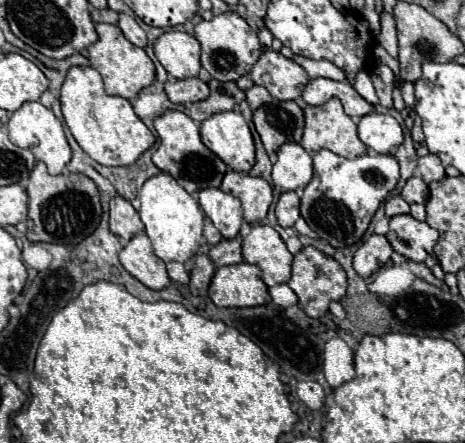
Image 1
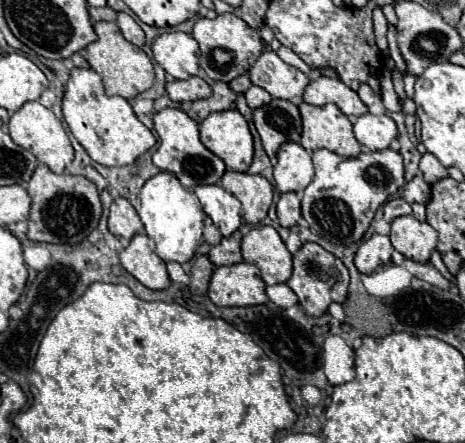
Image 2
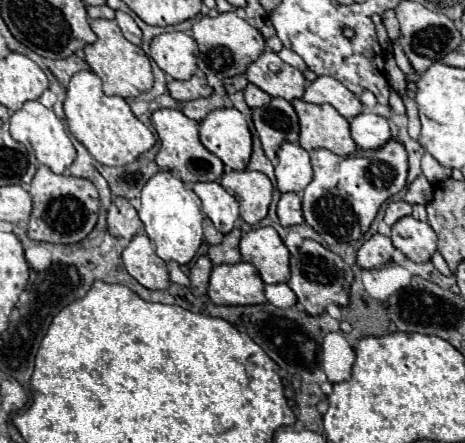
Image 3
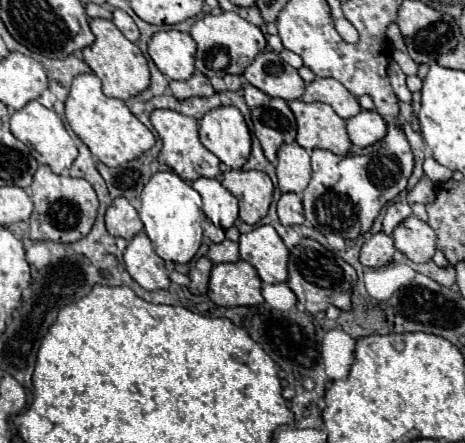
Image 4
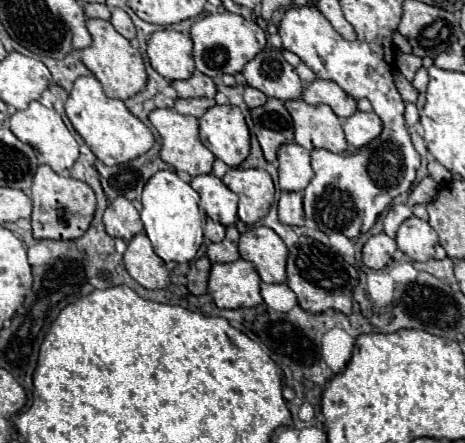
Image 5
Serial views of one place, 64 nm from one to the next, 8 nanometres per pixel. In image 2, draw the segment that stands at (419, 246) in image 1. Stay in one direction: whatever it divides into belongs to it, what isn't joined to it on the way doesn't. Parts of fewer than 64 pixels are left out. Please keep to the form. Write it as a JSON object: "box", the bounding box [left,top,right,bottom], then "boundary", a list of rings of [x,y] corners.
{"box":[390,216,438,262],"boundary":[[[398,216],[390,230],[392,246],[414,262],[428,262],[430,254],[436,250],[438,232],[426,224],[418,222],[414,216]]]}

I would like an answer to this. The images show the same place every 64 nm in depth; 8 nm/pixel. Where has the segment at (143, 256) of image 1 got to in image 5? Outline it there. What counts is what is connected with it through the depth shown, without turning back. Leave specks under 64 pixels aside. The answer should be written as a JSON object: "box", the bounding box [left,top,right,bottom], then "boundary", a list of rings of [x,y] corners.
{"box":[124,232,170,290],"boundary":[[[144,232],[136,234],[128,242],[128,248],[124,252],[124,264],[128,274],[148,290],[166,288],[170,284],[170,274],[166,270],[166,264],[164,260],[160,260],[160,256],[156,256]]]}

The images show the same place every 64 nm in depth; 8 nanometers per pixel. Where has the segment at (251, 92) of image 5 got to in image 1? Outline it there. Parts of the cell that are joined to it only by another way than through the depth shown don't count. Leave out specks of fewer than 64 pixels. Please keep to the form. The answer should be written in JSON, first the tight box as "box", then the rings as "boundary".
{"box":[246,86,272,110],"boundary":[[[252,86],[250,90],[246,90],[246,100],[248,100],[248,104],[250,104],[252,110],[258,110],[260,106],[270,104],[270,102],[272,102],[272,96],[268,94],[266,88],[262,88],[262,86]]]}

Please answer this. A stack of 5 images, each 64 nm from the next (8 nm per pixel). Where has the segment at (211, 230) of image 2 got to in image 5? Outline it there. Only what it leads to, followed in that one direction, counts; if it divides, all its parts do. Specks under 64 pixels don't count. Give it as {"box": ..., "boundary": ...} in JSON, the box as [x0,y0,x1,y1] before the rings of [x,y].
{"box":[204,218,226,242],"boundary":[[[206,218],[206,222],[204,222],[204,236],[210,242],[222,242],[224,240],[224,232],[226,232],[226,228],[222,224]]]}

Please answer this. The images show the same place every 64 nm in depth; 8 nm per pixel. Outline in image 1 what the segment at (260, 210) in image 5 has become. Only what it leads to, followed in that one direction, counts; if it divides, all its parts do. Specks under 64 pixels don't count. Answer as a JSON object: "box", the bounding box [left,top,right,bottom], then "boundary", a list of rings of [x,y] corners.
{"box":[220,170,272,224],"boundary":[[[230,170],[226,172],[220,188],[242,202],[244,220],[248,224],[262,220],[272,204],[272,188],[264,178],[252,178],[248,174]]]}

